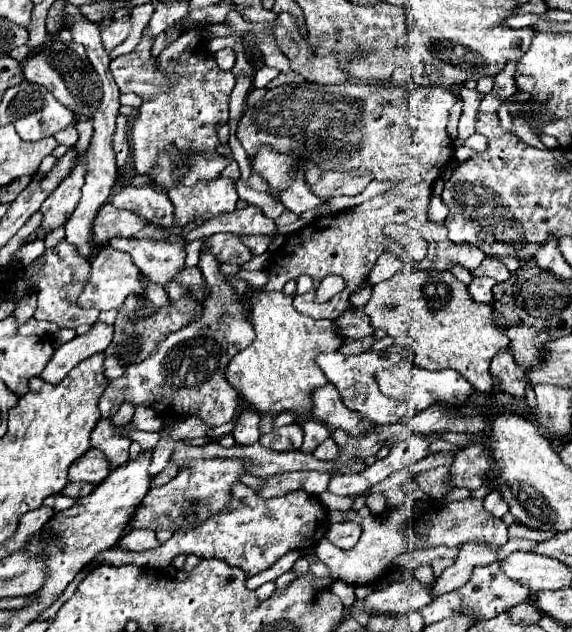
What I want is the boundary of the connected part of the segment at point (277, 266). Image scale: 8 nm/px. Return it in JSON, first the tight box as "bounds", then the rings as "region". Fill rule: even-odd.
{"bounds":[237,82,485,320],"region":[[[301,82],[267,90],[257,104],[247,106],[239,120],[237,138],[249,156],[255,156],[261,146],[271,146],[279,154],[305,154],[303,158],[311,158],[325,172],[363,168],[371,170],[377,182],[395,182],[391,190],[361,206],[315,218],[305,228],[289,234],[285,244],[265,264],[269,282],[263,290],[283,290],[289,280],[301,274],[309,274],[313,288],[317,288],[323,276],[339,274],[347,286],[329,302],[317,304],[315,290],[297,294],[297,300],[293,300],[299,314],[335,320],[349,308],[349,296],[367,280],[381,252],[393,252],[403,262],[401,270],[405,266],[421,272],[445,272],[451,266],[475,270],[485,260],[485,254],[475,246],[449,242],[445,226],[427,220],[433,182],[441,176],[443,166],[451,164],[455,152],[455,144],[445,130],[449,108],[455,102],[457,98],[441,86],[323,86]],[[391,222],[407,226],[405,244],[397,244],[383,234],[383,226]]]}

